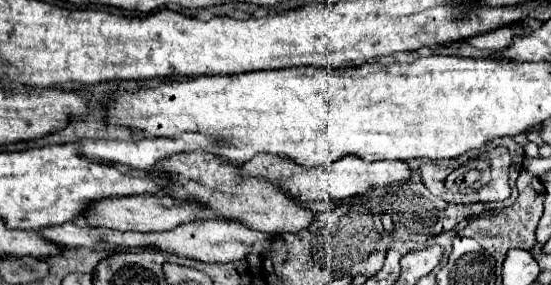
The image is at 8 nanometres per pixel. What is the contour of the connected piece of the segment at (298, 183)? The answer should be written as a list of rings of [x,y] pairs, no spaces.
[[[259,152],[257,156],[253,156],[253,160],[249,160],[249,164],[243,164],[243,172],[245,174],[257,174],[263,176],[267,180],[273,178],[275,184],[281,184],[283,190],[287,190],[289,194],[293,194],[299,200],[315,200],[315,202],[331,202],[331,200],[345,200],[357,194],[363,194],[371,188],[381,188],[381,186],[389,186],[395,182],[405,182],[411,176],[411,168],[407,162],[399,162],[399,160],[373,160],[373,162],[365,162],[363,158],[355,156],[355,154],[347,154],[331,164],[325,166],[303,166],[287,156],[277,156],[277,154],[269,154],[269,152]]]

